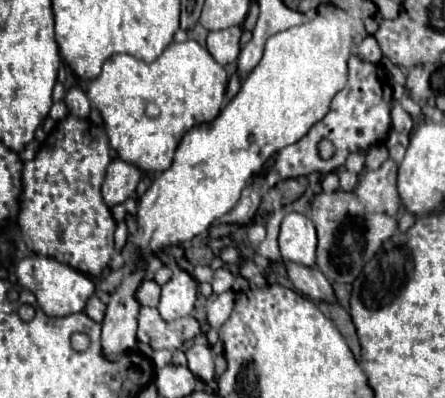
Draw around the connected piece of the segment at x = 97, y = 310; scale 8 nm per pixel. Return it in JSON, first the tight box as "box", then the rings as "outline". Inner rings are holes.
{"box":[84,296,106,322],"outline":[[[94,296],[94,298],[90,298],[90,302],[86,302],[86,310],[84,310],[94,322],[102,322],[102,318],[104,318],[104,314],[106,314],[106,304],[98,298],[98,296]]]}

